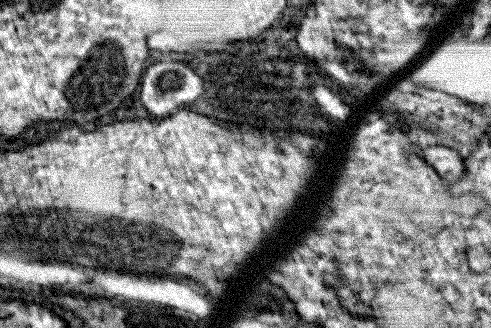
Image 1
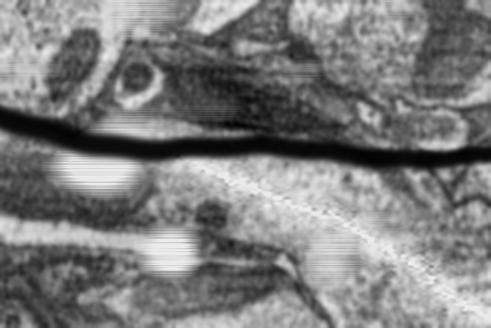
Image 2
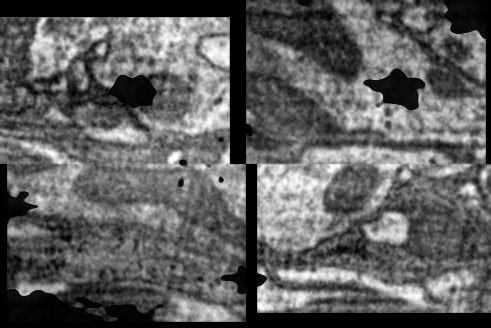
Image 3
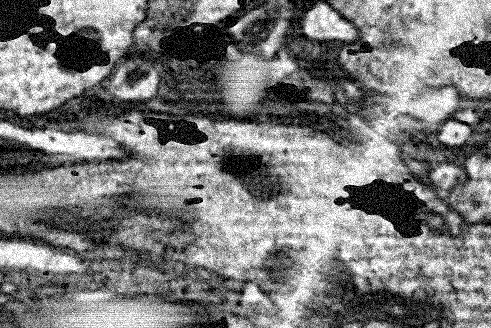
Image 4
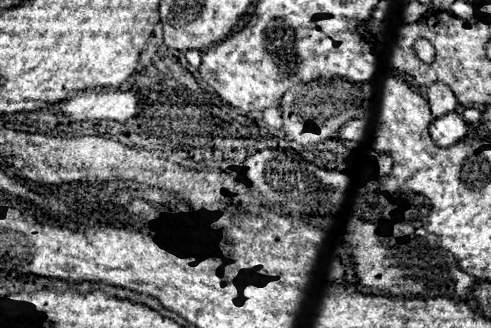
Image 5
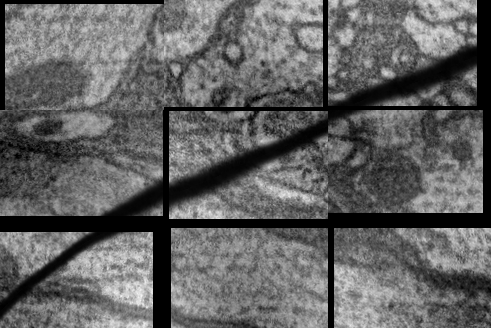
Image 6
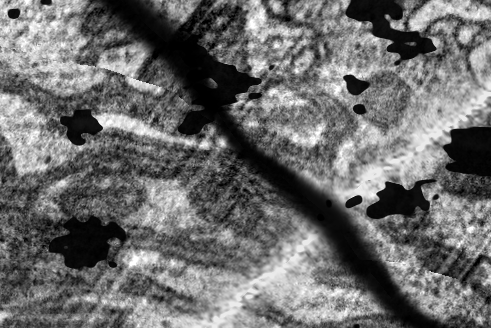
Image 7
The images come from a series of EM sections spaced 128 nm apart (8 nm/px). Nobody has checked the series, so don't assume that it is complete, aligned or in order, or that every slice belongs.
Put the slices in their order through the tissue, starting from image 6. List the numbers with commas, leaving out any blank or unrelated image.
6, 5, 7, 3, 4, 2, 1

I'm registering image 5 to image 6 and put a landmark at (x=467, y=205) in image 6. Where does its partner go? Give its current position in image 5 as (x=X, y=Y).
(x=473, y=229)

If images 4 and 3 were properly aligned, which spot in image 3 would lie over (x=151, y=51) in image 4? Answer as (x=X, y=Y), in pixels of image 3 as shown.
(x=414, y=189)

